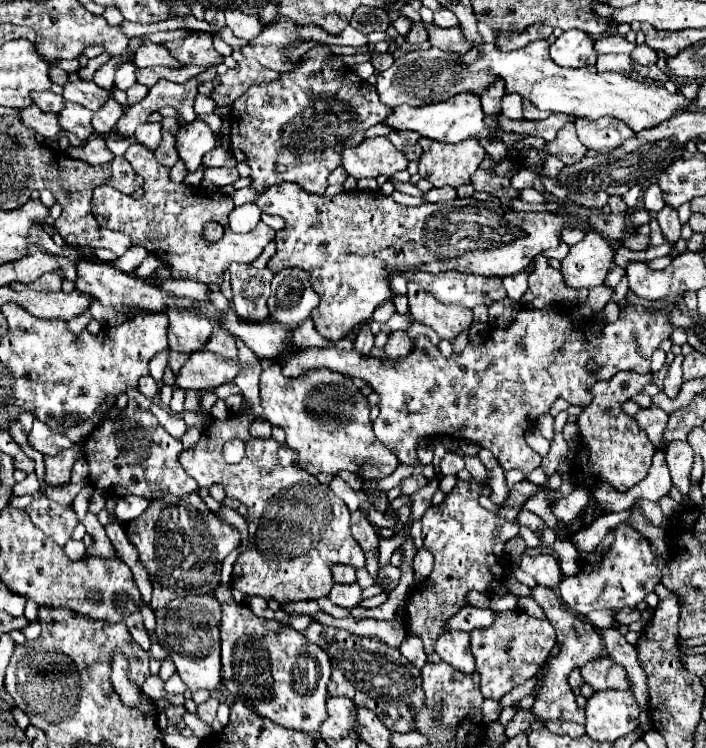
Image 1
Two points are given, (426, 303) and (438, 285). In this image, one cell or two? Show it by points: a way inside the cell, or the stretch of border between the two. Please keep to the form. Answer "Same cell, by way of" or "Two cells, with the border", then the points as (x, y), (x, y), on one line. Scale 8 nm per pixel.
Two cells, with the border (407, 295), (407, 285), (409, 282), (417, 282), (428, 292), (431, 292), (442, 304), (457, 304), (472, 309)

